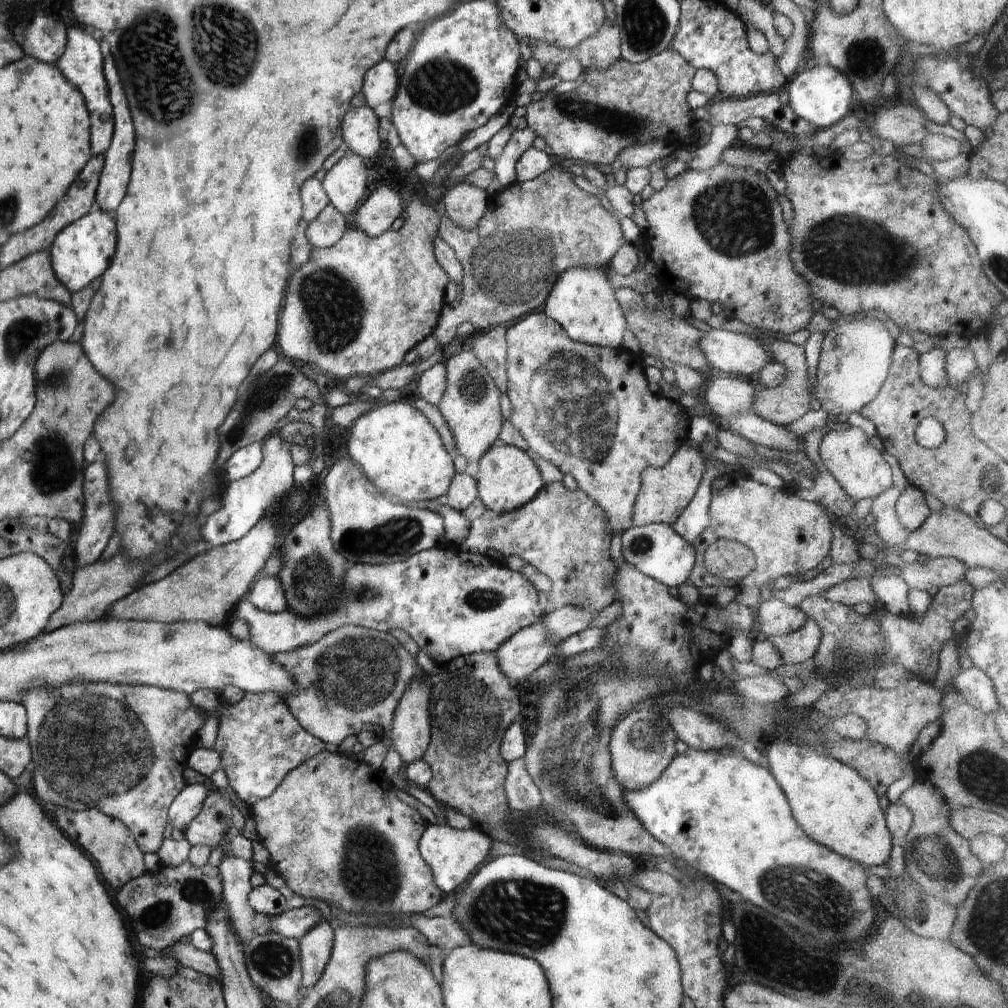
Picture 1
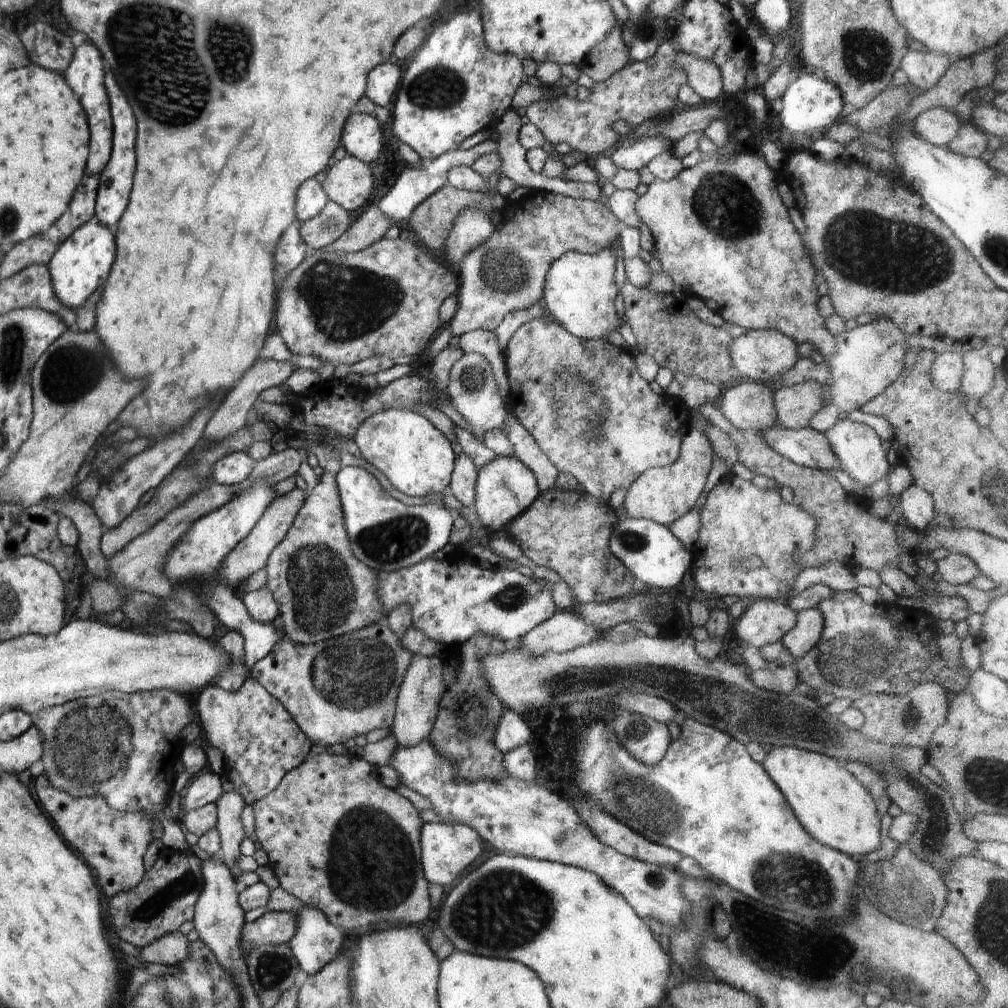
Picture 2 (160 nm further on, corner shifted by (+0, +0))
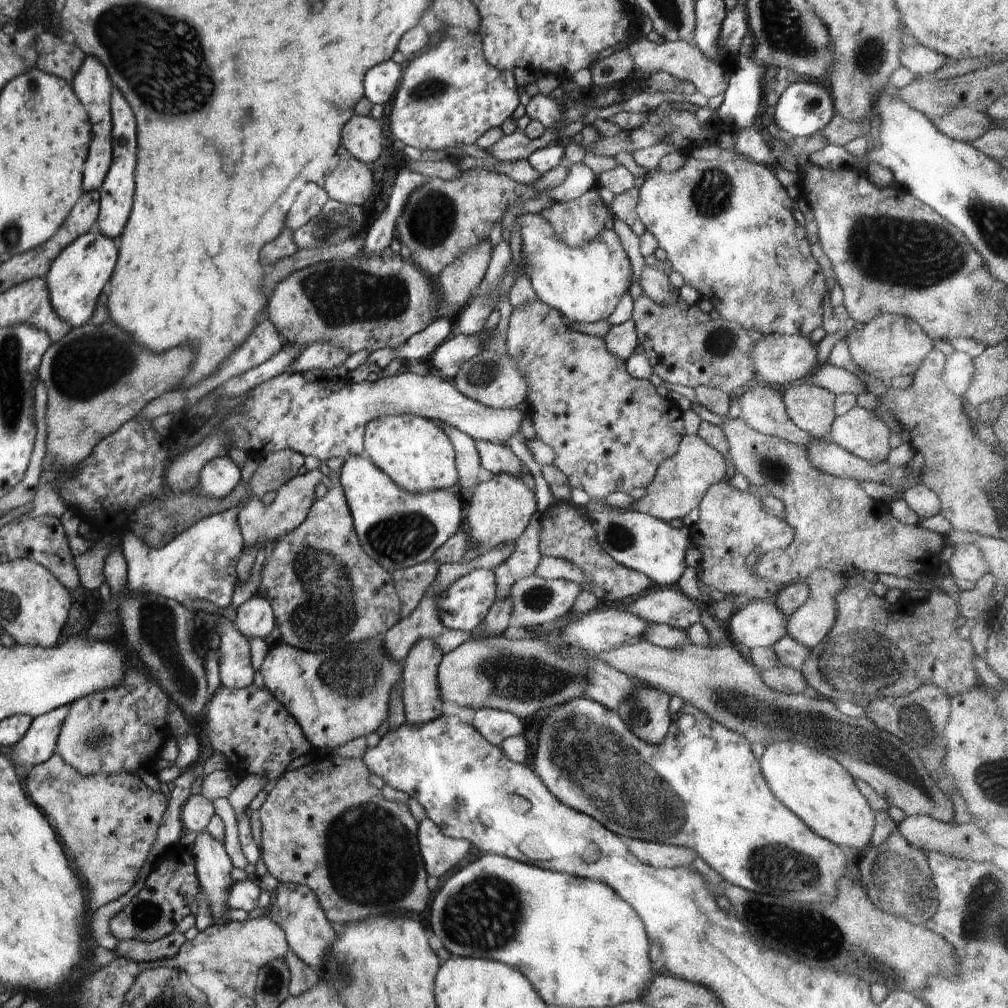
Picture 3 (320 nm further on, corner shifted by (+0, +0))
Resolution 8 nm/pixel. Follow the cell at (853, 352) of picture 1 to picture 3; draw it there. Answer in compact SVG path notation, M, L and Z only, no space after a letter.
M886 313L862 326L862 330L852 330L845 338L852 358L859 366L863 378L878 378L889 386L890 378L916 372L926 355L933 349L932 340L904 316Z

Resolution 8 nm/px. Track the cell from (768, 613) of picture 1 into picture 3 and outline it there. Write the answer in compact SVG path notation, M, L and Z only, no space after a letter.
M750 600L731 616L728 630L746 648L773 647L787 634L787 620L774 602Z

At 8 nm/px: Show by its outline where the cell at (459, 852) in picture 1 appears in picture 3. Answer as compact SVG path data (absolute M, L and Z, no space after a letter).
M428 817L419 822L418 832L425 869L434 878L442 878L470 850L471 842L447 837Z

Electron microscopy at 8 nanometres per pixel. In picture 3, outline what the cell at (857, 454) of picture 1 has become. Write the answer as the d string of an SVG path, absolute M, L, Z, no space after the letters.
M854 405L846 414L837 416L831 426L829 439L844 450L871 463L887 460L891 436L886 422L860 405Z

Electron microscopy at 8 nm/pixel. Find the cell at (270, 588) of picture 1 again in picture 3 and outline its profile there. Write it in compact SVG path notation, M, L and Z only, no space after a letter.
M260 594L252 595L237 608L236 628L246 638L262 638L272 634L276 619L270 603Z

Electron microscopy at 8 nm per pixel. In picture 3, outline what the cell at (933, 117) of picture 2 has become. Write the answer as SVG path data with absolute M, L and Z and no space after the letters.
M970 107L955 108L943 116L936 124L938 130L957 141L970 143L979 139L996 123L989 118L986 112L972 110Z

